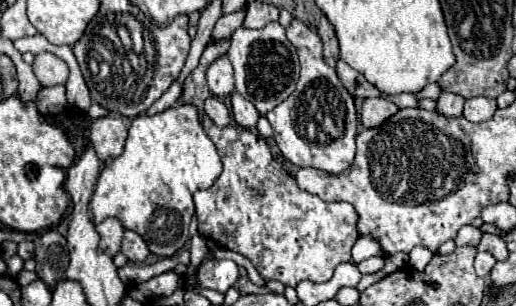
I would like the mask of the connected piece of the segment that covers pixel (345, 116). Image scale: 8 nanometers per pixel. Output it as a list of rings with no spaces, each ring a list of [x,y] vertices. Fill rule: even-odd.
[[[293,19],[291,27],[287,29],[287,39],[297,49],[299,63],[301,63],[301,77],[297,81],[297,89],[283,103],[279,103],[273,111],[265,115],[275,129],[273,137],[277,141],[277,147],[281,149],[283,157],[297,167],[313,167],[327,173],[343,173],[353,163],[355,157],[357,115],[355,115],[353,97],[339,83],[335,69],[323,61],[323,43],[317,33],[313,33],[301,21]],[[299,105],[307,105],[307,123],[315,121],[317,131],[301,133],[297,123]]]

